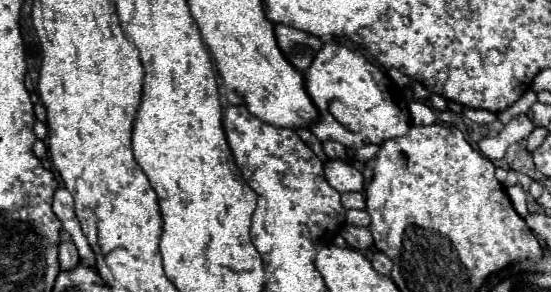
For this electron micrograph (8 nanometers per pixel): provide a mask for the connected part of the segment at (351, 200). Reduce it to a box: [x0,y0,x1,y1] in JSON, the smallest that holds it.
[342,192,366,208]

